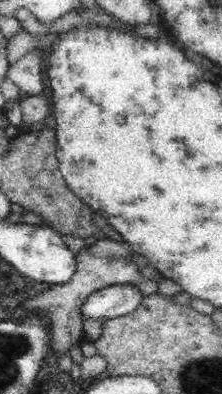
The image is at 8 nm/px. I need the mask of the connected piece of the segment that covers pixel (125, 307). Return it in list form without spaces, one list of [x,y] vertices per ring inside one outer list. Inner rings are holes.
[[[133,285],[103,287],[93,291],[89,295],[89,298],[85,299],[83,306],[79,308],[79,313],[81,313],[83,323],[85,321],[97,321],[97,323],[103,324],[106,320],[118,319],[124,317],[126,314],[132,313],[141,304],[143,299],[139,290]]]

